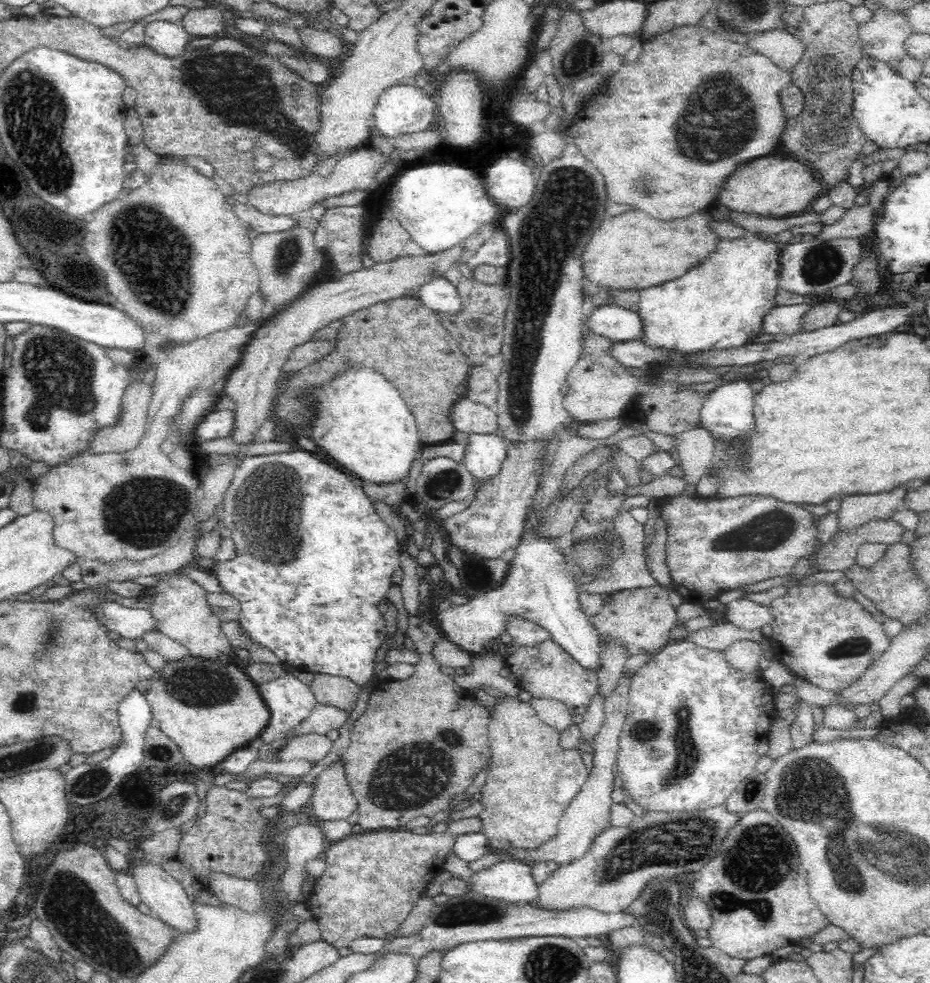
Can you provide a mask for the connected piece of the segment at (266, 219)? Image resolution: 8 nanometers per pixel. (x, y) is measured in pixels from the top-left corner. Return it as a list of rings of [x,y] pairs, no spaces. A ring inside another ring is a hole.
[[[235,200],[231,209],[246,226],[253,228],[258,233],[282,230],[293,222],[288,214],[268,214],[252,206],[249,201],[242,204],[242,202]]]

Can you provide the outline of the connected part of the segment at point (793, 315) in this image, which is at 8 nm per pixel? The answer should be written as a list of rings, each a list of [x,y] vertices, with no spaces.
[[[790,304],[774,307],[766,316],[764,316],[760,326],[759,332],[766,334],[778,335],[793,335],[798,328],[798,320],[800,316],[810,308],[806,304]]]

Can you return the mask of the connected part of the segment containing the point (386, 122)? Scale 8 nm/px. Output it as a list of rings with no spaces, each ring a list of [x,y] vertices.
[[[399,81],[392,86],[384,89],[384,92],[380,95],[378,99],[376,108],[373,112],[373,117],[375,118],[375,126],[388,138],[392,136],[398,136],[398,134],[414,133],[425,131],[430,123],[432,122],[432,116],[438,108],[434,96],[432,97],[432,91],[429,90],[428,93],[424,89],[416,86],[415,81]]]

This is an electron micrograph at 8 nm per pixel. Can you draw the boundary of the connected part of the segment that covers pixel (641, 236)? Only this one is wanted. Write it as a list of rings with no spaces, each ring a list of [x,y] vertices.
[[[628,210],[622,214],[612,216],[610,220],[602,220],[600,228],[594,230],[592,238],[586,242],[580,263],[582,263],[582,274],[586,283],[598,282],[612,290],[639,290],[652,285],[662,284],[664,280],[674,280],[680,276],[680,272],[686,272],[694,262],[702,260],[712,248],[716,233],[710,230],[708,212],[678,216],[678,218],[666,218],[650,216],[642,210]]]

